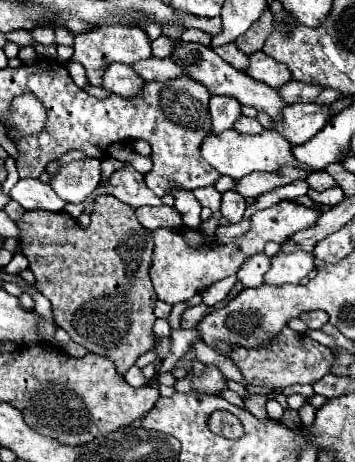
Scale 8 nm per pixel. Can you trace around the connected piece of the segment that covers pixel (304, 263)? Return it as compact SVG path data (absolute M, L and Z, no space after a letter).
M289 248L279 250L271 258L271 270L267 272L265 284L281 286L281 284L299 284L301 278L305 278L315 268L315 258L311 252L305 252L301 248Z

